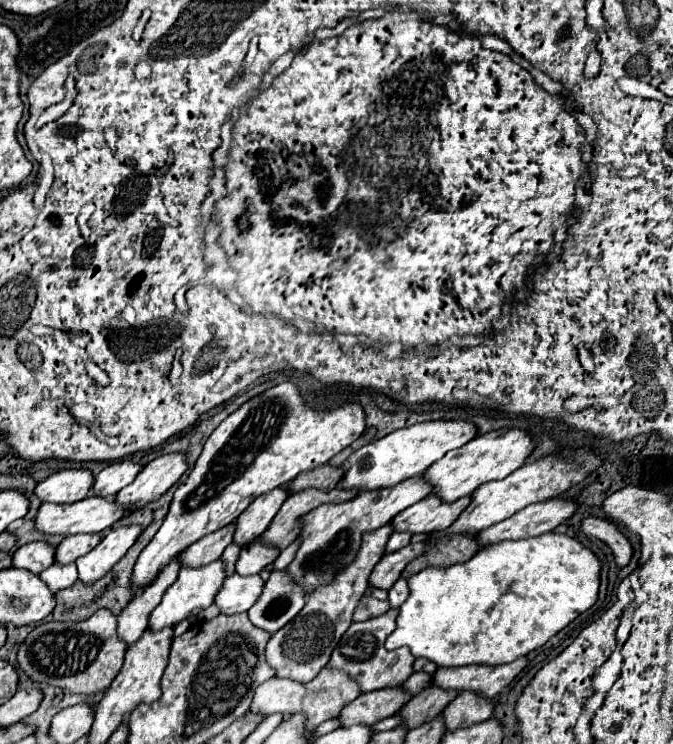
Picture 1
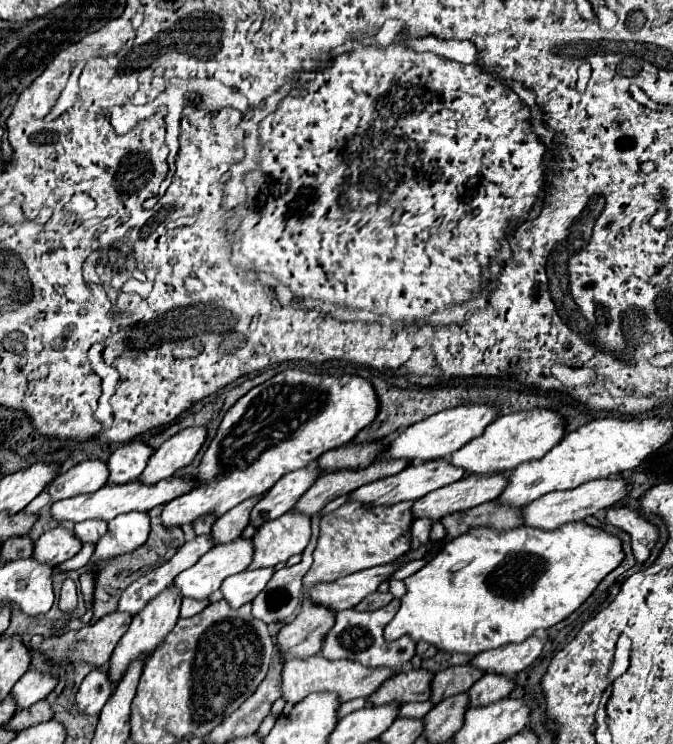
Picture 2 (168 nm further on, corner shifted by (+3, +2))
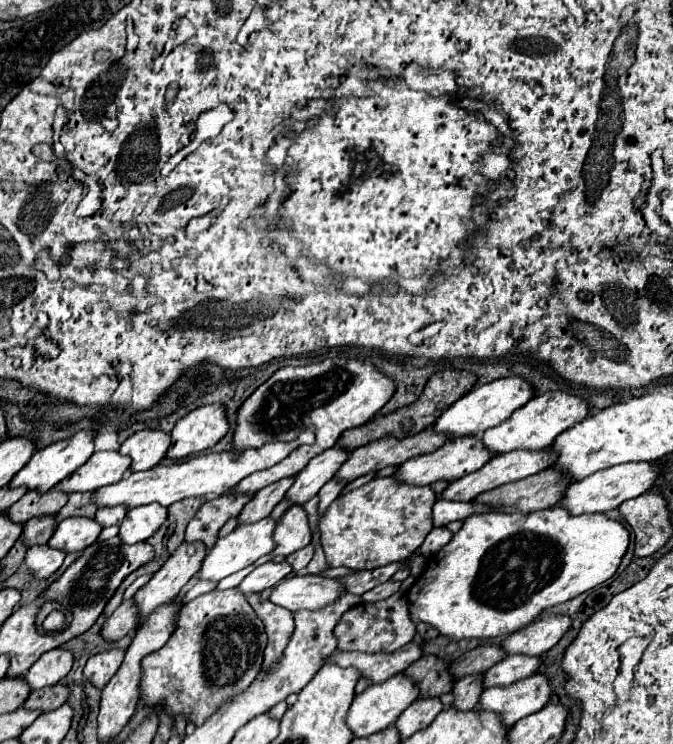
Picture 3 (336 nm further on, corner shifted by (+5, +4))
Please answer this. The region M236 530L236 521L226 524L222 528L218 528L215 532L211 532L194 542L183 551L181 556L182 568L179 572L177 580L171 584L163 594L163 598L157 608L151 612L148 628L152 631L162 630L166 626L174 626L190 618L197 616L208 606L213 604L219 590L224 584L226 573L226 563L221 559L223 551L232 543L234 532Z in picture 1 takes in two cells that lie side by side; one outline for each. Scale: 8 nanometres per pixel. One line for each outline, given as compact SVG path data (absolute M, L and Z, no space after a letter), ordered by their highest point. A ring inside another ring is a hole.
M236 521L199 538L180 554L182 567L200 568L221 559L225 548L232 543L235 530Z
M222 559L214 560L214 562L200 568L182 567L177 580L167 588L161 602L151 612L148 628L152 631L158 631L166 626L175 627L176 624L185 618L190 618L190 616L196 617L199 612L213 604L227 575L226 563Z

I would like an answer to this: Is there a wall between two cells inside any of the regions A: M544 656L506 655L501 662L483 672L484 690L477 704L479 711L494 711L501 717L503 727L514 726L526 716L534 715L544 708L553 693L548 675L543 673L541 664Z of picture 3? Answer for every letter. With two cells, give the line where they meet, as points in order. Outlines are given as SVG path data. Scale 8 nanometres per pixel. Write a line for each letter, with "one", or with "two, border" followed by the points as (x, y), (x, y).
A: two, border (541, 670), (539, 669), (525, 678), (518, 679), (506, 686), (491, 686), (484, 689)

